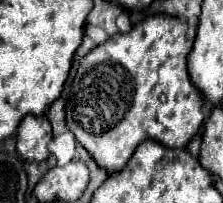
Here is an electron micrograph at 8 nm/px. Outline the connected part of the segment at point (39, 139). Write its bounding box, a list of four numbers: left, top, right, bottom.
[17,114,53,162]

